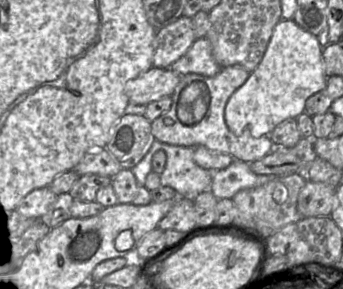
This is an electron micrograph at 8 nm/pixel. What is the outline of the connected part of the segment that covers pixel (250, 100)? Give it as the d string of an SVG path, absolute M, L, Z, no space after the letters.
M281 19L273 29L261 61L226 103L224 119L228 129L236 136L270 136L280 123L287 119L296 119L302 114L307 99L326 87L322 48L317 38L301 29L293 19Z

